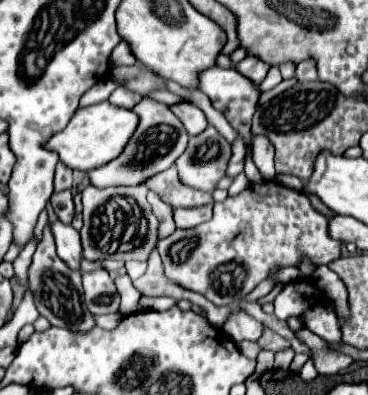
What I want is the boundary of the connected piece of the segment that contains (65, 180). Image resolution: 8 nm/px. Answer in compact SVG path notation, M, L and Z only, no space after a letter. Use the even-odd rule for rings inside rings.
M58 162L55 168L54 192L71 189L71 169L62 162Z

